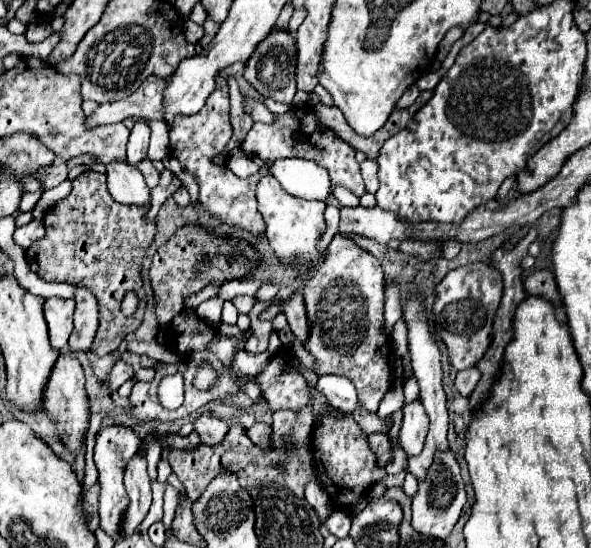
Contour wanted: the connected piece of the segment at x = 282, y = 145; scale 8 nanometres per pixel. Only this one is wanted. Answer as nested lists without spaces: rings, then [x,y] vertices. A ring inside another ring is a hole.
[[[294,109],[292,113],[288,113],[284,117],[276,117],[276,123],[272,123],[272,125],[254,123],[254,127],[248,131],[246,139],[240,143],[240,149],[244,153],[258,153],[258,157],[262,161],[276,161],[276,159],[284,159],[284,157],[312,159],[318,165],[328,169],[332,185],[344,185],[344,187],[352,189],[356,195],[364,193],[360,165],[354,157],[356,151],[342,139],[336,139],[332,135],[332,131],[314,117],[312,111]]]

